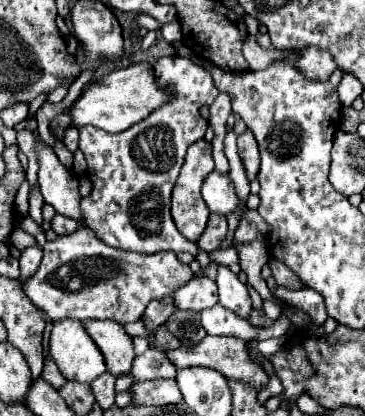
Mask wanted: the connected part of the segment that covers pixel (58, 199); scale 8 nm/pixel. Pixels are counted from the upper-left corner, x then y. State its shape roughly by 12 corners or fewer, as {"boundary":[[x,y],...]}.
{"boundary":[[46,144],[36,146],[44,202],[84,224],[78,178]]}

